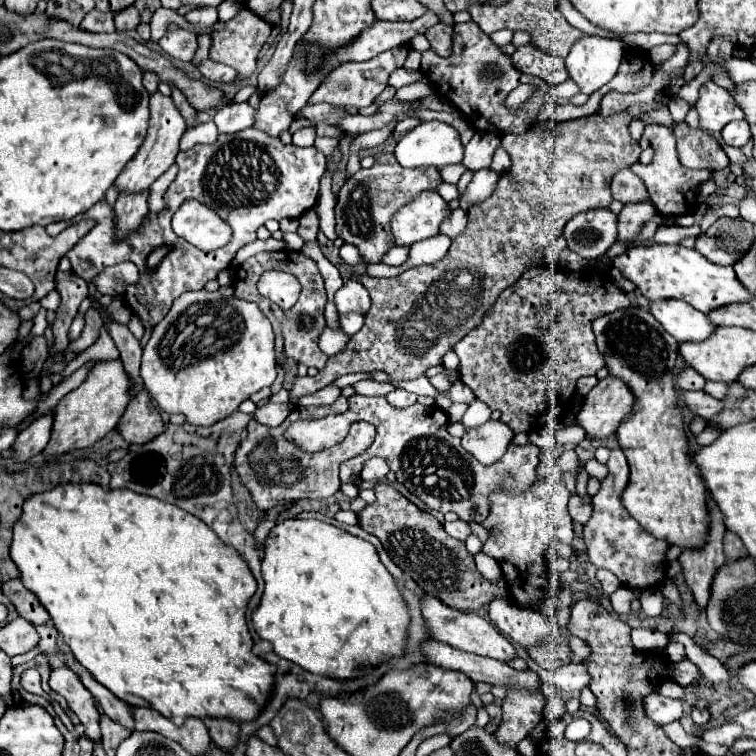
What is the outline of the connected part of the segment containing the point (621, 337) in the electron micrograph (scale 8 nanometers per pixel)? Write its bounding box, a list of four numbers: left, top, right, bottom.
[593,307,709,549]

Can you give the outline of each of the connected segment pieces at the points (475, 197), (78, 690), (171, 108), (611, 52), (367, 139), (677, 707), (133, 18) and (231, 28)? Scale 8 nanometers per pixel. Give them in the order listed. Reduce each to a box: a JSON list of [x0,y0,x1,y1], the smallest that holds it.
[[459,169,501,211],[49,667,101,743],[115,91,185,193],[565,35,627,95],[345,125,393,179],[643,691,683,725],[113,5,139,31],[209,3,273,79]]

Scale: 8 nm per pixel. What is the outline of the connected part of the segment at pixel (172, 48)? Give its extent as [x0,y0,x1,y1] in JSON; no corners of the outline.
[159,29,197,61]

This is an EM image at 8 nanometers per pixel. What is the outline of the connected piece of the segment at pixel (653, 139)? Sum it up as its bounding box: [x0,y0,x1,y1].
[633,125,711,217]

